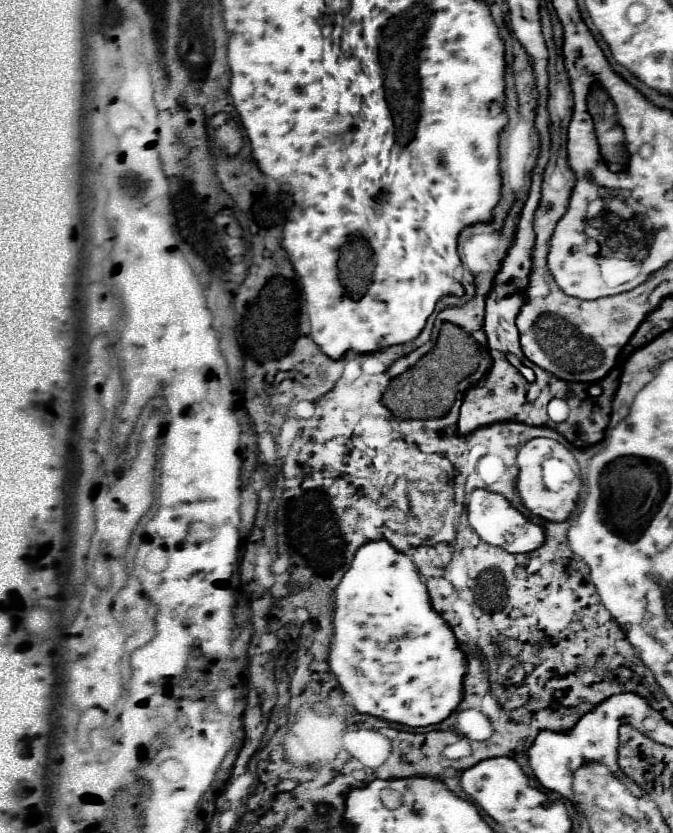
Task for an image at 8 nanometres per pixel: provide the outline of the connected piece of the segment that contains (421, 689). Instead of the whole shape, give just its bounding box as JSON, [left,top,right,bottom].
[329,540,469,728]

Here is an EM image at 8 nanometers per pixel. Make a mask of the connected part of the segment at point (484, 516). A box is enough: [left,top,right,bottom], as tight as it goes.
[467,490,547,554]

